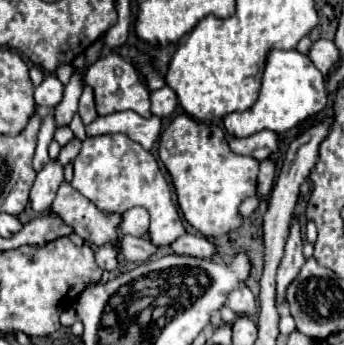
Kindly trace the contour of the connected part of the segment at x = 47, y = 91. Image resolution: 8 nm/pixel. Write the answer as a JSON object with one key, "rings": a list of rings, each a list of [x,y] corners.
{"rings":[[[48,74],[44,82],[36,86],[34,98],[40,108],[54,108],[56,104],[60,104],[62,94],[64,94],[64,84],[54,74]]]}

